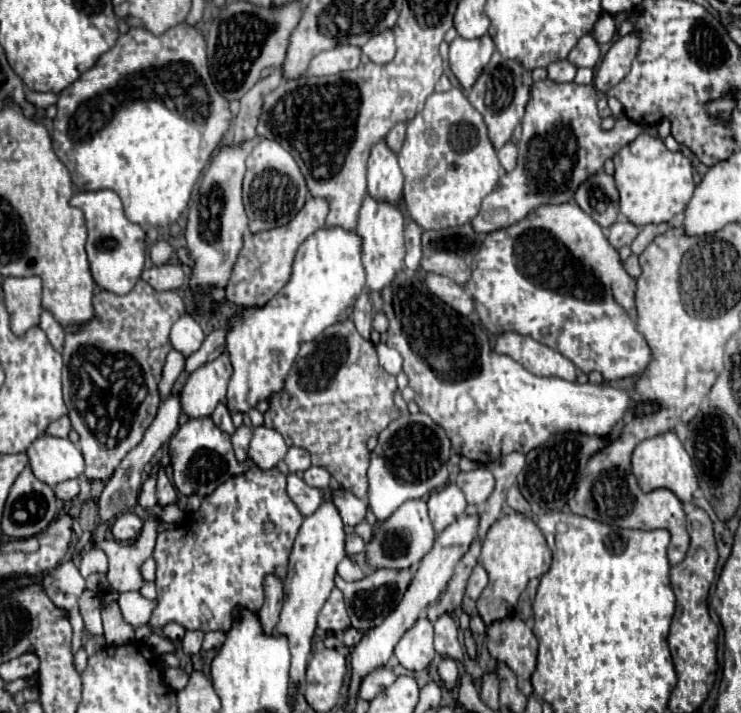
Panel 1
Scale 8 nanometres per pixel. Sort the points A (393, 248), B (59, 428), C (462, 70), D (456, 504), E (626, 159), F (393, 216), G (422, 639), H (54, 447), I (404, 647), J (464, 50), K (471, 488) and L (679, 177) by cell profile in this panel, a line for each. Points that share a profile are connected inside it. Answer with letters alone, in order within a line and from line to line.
A F
B
C J
D
E L
G I
H
K

